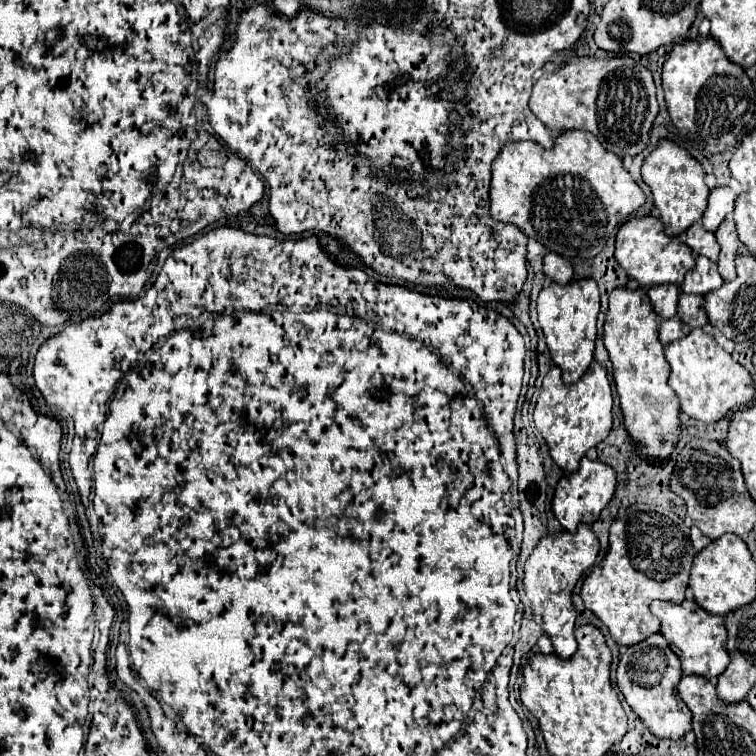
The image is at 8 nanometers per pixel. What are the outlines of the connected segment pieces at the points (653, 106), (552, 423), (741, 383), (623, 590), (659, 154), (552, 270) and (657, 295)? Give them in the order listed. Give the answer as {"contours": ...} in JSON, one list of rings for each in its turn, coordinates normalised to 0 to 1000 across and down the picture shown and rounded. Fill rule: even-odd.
{"contours":[[[[829,73],[753,81],[737,97],[718,99],[708,107],[700,142],[729,171],[731,181],[755,171],[779,173],[803,200],[821,210],[853,200],[864,160],[872,149],[861,94]]],[[[784,478],[774,499],[769,499],[758,509],[747,509],[742,504],[737,485],[726,488],[726,493],[718,501],[718,515],[716,515],[705,552],[708,552],[710,570],[718,575],[726,591],[729,607],[745,623],[753,623],[753,626],[763,623],[766,610],[774,604],[776,594],[790,591],[792,583],[803,578],[811,560],[808,538],[811,538],[811,522],[808,522],[803,491],[790,478]]],[[[917,435],[909,446],[880,459],[880,475],[888,483],[885,512],[901,530],[901,544],[930,560],[948,560],[967,541],[999,528],[993,496],[930,435]]],[[[835,668],[808,694],[806,731],[800,734],[798,747],[782,755],[782,761],[771,769],[771,776],[769,776],[771,798],[779,808],[787,811],[790,819],[795,819],[795,824],[806,832],[816,853],[827,853],[827,856],[843,853],[853,843],[872,835],[872,821],[858,808],[861,795],[874,792],[874,795],[888,795],[893,800],[906,795],[906,779],[909,779],[917,737],[919,737],[919,729],[911,713],[911,697],[898,681],[864,668]]],[[[874,187],[872,194],[853,210],[851,239],[861,247],[864,269],[872,276],[872,290],[877,292],[885,313],[898,313],[914,298],[927,292],[935,274],[938,247],[933,245],[930,221],[903,194],[893,192],[890,187]]],[[[737,335],[721,337],[718,358],[721,358],[724,369],[729,369],[729,372],[734,372],[739,377],[750,377],[758,369],[758,351],[755,351],[755,345],[750,345],[747,340],[739,340]]],[[[872,377],[866,382],[856,385],[864,411],[874,422],[888,422],[896,414],[896,396],[898,396],[898,382],[893,377]]]]}

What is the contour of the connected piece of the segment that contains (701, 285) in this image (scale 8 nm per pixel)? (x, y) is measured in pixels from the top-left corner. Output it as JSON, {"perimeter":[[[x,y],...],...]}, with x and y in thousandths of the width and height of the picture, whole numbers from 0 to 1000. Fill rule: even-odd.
{"perimeter":[[[922,340],[919,356],[909,361],[903,377],[898,380],[901,388],[914,388],[914,390],[933,390],[956,377],[956,369],[951,366],[948,348],[935,345],[935,340]]]}

